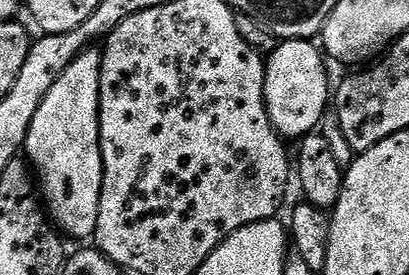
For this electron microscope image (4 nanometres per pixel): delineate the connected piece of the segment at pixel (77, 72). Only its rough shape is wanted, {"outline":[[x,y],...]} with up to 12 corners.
{"outline":[[84,49],[29,123],[26,160],[56,230],[94,238],[99,72]]}

